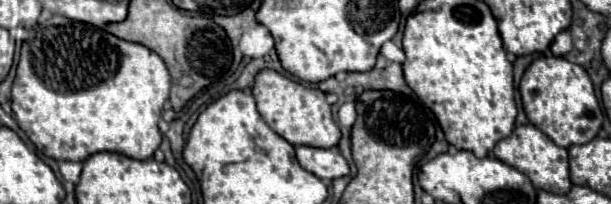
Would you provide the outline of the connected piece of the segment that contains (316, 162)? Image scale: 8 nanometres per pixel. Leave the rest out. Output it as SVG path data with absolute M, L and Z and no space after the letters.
M301 145L295 147L295 155L299 165L319 179L337 179L349 173L349 165L337 149L317 149Z

